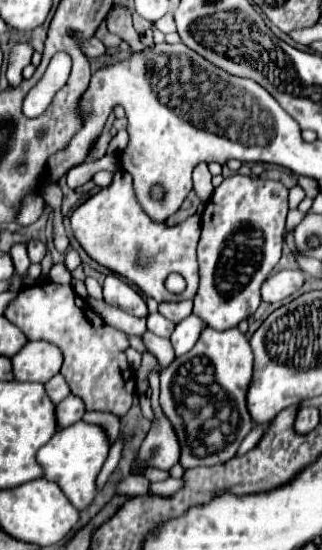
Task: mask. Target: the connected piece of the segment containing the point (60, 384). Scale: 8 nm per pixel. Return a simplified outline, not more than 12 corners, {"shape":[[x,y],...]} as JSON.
{"shape":[[55,375],[45,383],[53,403],[71,395],[65,377]]}

